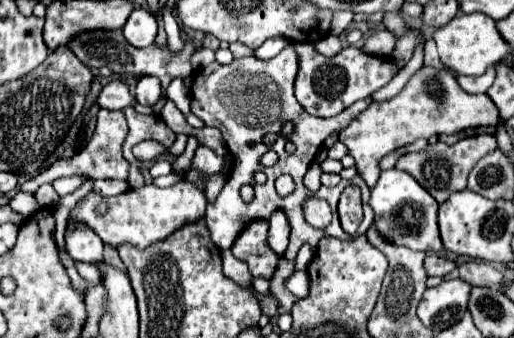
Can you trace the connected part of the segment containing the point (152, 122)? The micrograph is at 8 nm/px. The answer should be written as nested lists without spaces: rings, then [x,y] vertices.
[[[125,107],[123,111],[125,111],[125,117],[127,117],[127,125],[129,125],[129,135],[127,135],[125,145],[123,145],[123,155],[131,163],[129,183],[133,187],[137,187],[137,173],[139,173],[141,167],[149,169],[149,161],[147,163],[139,161],[131,151],[133,145],[137,145],[139,141],[145,141],[145,139],[153,139],[153,141],[161,143],[165,149],[169,149],[175,141],[175,133],[157,115],[141,115],[133,107]]]

